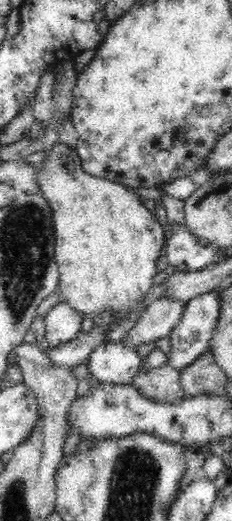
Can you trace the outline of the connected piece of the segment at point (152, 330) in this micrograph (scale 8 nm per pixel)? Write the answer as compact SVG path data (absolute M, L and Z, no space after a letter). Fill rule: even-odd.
M164 295L155 299L142 312L123 342L136 349L141 344L170 337L174 326L183 316L186 304L182 300L165 298Z

